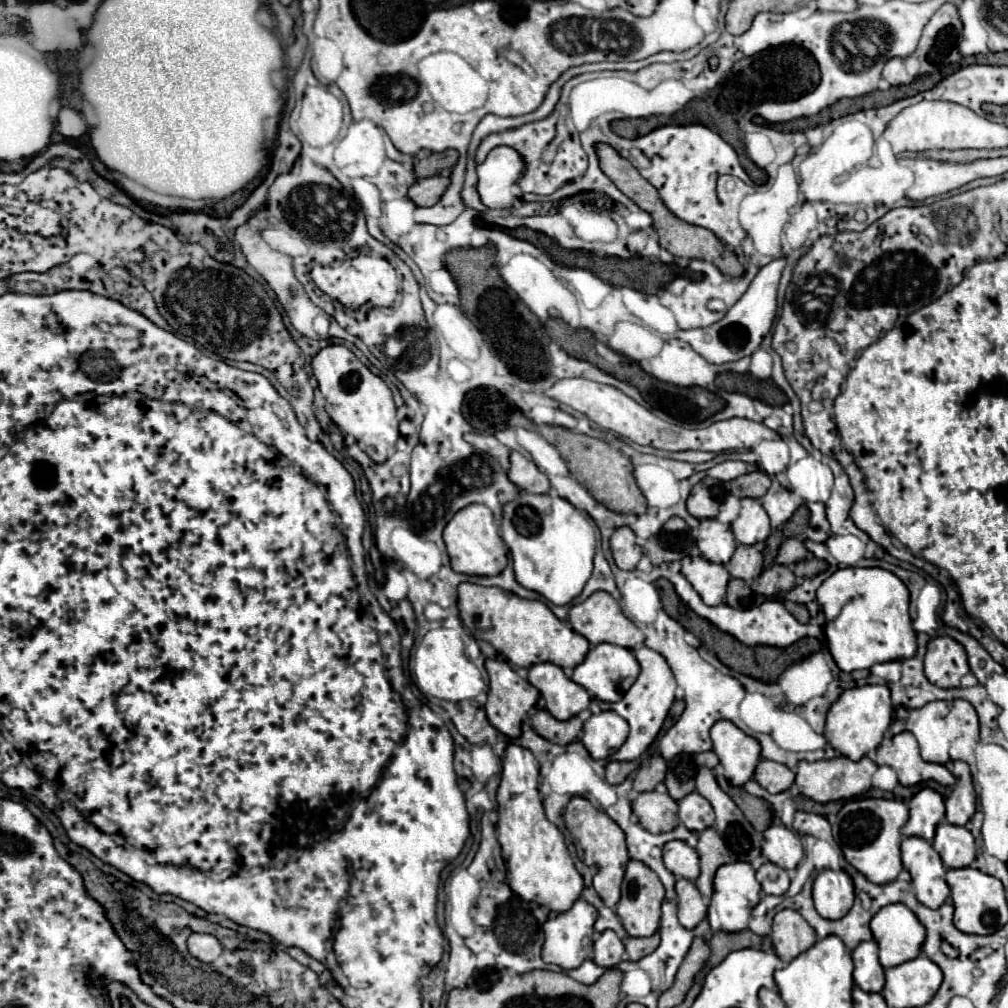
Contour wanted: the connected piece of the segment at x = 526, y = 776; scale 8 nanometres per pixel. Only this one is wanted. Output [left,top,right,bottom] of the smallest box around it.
[497,743,583,913]

